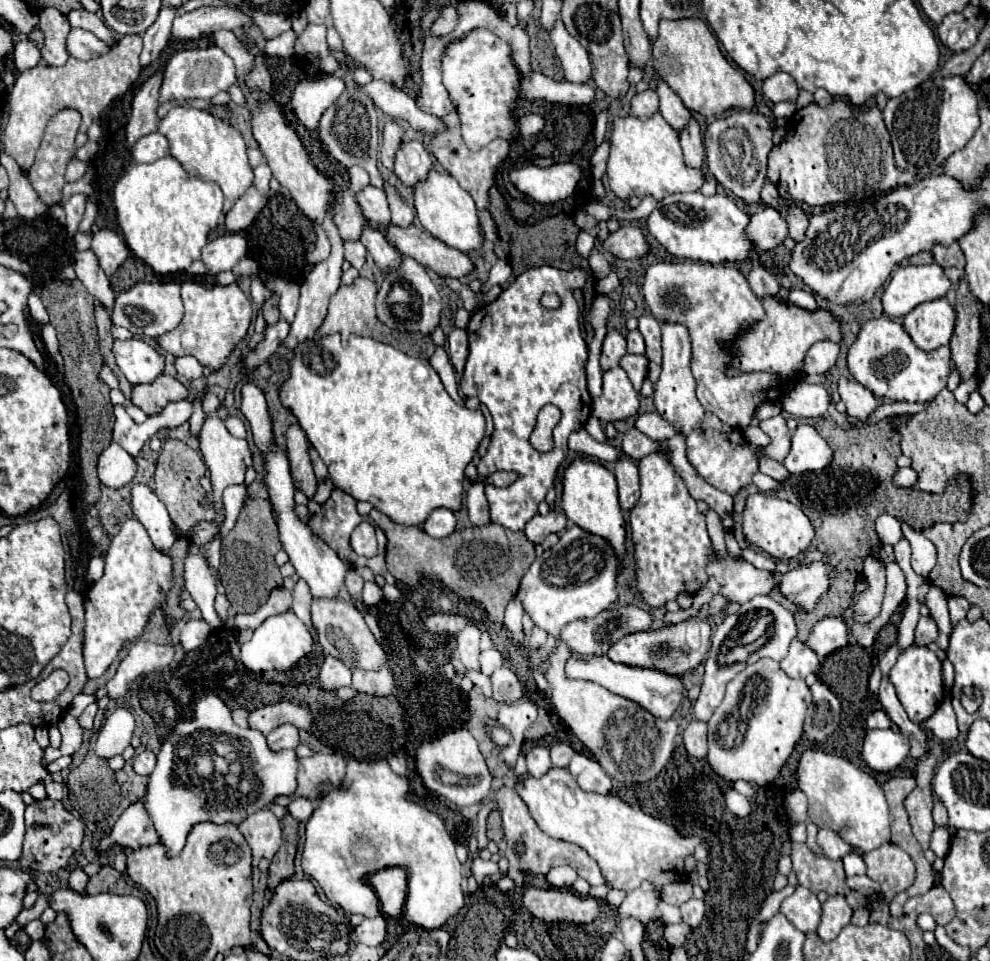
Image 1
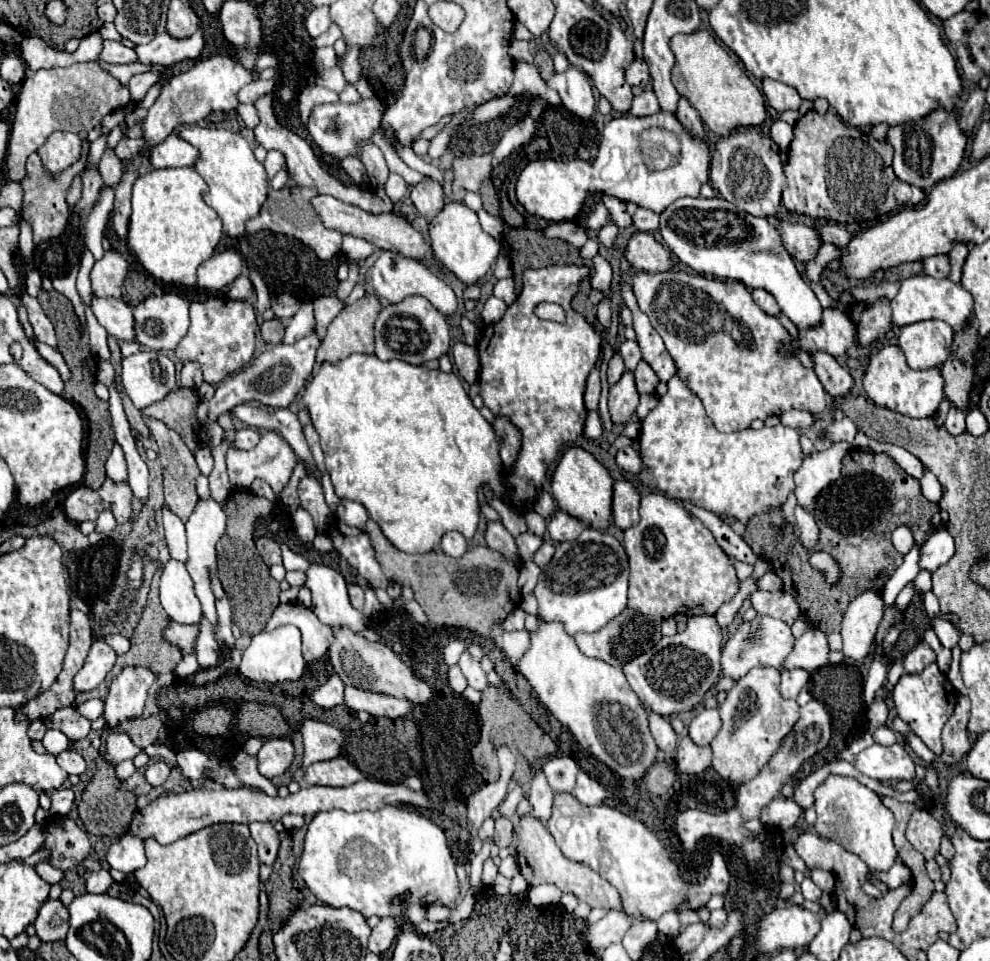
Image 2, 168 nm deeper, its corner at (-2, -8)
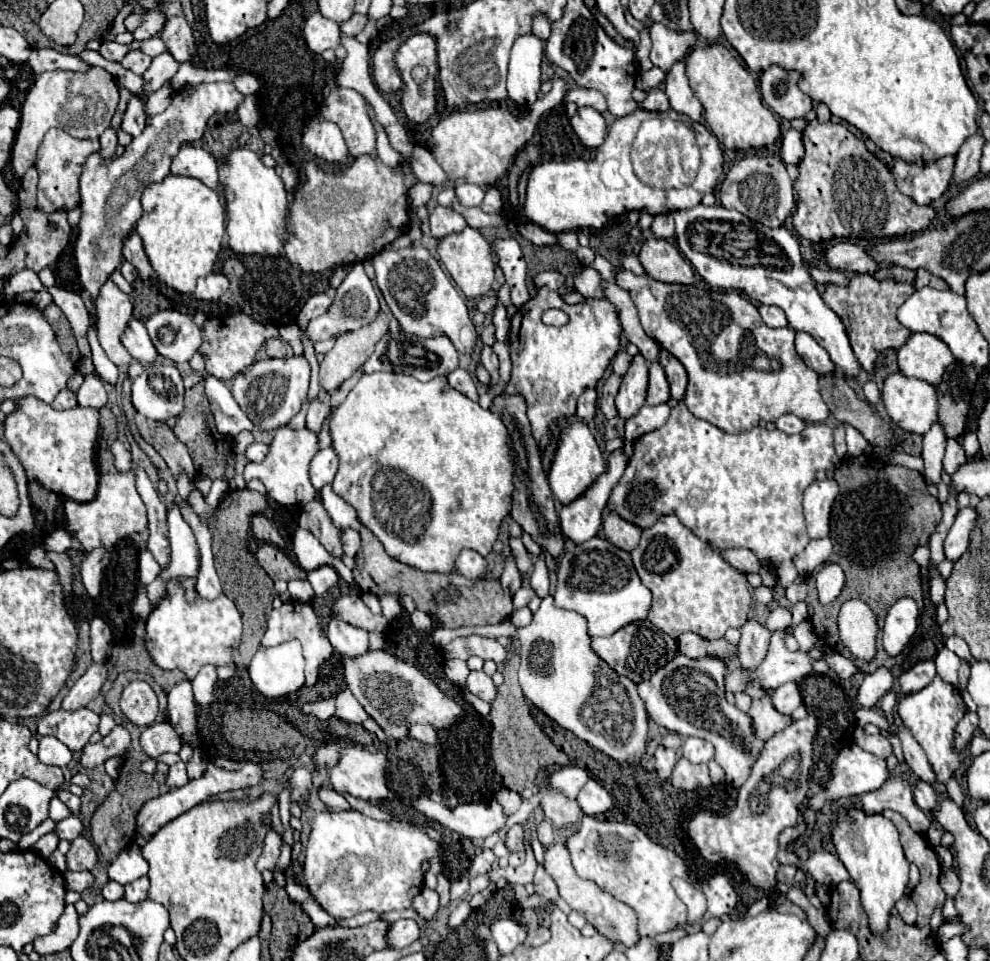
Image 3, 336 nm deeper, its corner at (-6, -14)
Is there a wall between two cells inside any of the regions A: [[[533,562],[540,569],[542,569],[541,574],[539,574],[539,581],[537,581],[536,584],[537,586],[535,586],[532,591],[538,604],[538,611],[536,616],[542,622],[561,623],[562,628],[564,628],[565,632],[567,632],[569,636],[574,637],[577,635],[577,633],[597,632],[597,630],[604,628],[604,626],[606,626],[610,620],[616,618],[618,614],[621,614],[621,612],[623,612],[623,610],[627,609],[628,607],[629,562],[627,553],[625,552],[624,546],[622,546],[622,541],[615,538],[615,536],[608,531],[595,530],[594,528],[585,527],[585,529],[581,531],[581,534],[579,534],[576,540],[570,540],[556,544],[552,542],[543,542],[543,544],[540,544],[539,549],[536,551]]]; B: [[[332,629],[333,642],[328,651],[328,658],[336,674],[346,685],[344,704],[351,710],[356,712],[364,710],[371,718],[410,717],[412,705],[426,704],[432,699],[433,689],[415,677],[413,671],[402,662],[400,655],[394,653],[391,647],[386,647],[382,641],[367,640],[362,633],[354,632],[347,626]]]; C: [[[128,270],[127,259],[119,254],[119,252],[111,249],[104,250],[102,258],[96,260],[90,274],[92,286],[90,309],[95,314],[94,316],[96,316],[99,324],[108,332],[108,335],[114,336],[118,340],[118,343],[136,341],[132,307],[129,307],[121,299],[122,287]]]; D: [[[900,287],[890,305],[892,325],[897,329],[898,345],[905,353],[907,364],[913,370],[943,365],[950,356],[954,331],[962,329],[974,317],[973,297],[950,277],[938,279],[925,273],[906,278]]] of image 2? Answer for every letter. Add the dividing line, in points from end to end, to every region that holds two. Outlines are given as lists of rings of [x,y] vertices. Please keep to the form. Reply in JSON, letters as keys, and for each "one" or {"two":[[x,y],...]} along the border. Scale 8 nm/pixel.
{"A":{"two":[[555,544],[553,555],[542,569]]},"B":{"two":[[346,686],[354,685],[372,691],[385,691],[396,697],[404,697],[412,704]]},"C":{"two":[[92,295],[117,297],[120,299]]},"D":{"two":[[897,330],[903,325],[915,321],[934,318],[945,321],[954,330]]}}

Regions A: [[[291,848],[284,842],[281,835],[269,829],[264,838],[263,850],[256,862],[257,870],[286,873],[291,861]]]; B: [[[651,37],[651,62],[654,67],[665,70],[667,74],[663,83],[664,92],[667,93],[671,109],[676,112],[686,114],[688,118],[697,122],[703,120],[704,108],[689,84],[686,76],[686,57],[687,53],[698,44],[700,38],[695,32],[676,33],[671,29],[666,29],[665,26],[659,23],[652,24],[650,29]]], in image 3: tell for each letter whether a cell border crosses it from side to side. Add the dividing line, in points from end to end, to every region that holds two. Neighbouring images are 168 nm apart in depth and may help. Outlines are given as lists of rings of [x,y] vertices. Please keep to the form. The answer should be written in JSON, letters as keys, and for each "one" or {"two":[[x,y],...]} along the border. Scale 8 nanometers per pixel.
{"A":{"two":[[283,840],[280,844],[279,854],[274,863],[273,870]]},"B":{"two":[[685,57],[683,56],[675,61],[665,72]]}}

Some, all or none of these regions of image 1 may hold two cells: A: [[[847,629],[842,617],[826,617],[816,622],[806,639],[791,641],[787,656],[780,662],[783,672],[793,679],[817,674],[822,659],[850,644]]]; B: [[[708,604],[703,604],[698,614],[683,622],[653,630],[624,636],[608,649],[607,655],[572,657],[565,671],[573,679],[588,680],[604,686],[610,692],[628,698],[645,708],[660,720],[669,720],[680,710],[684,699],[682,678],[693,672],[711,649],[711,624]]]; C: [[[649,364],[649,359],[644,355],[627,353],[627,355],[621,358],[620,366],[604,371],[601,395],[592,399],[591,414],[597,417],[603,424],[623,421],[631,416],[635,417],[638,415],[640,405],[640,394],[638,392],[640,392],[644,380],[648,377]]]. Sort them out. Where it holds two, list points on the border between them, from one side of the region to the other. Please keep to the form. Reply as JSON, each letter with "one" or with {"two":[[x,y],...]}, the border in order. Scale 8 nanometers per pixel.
{"A":{"two":[[803,640],[812,650],[821,659]]},"B":{"two":[[607,655],[617,663],[650,667],[677,675],[681,679]]},"C":{"two":[[620,364],[630,384],[637,392]]}}

